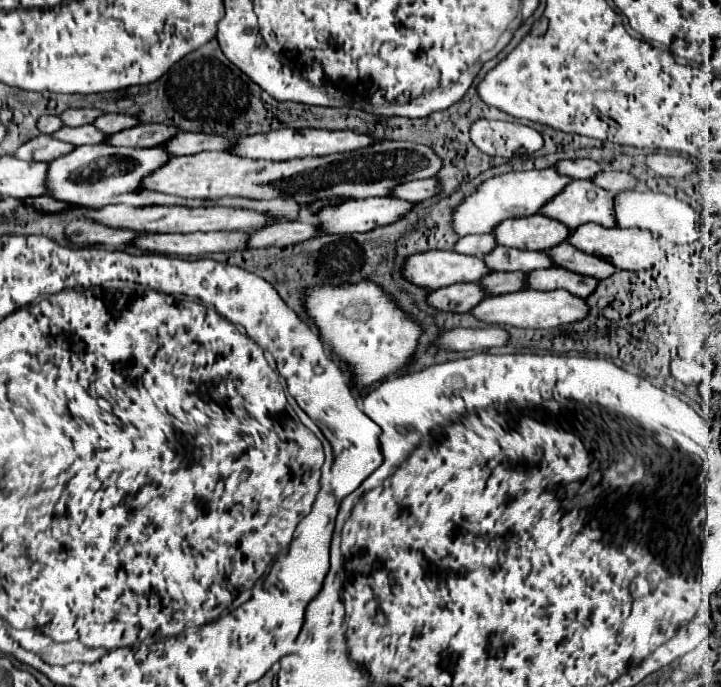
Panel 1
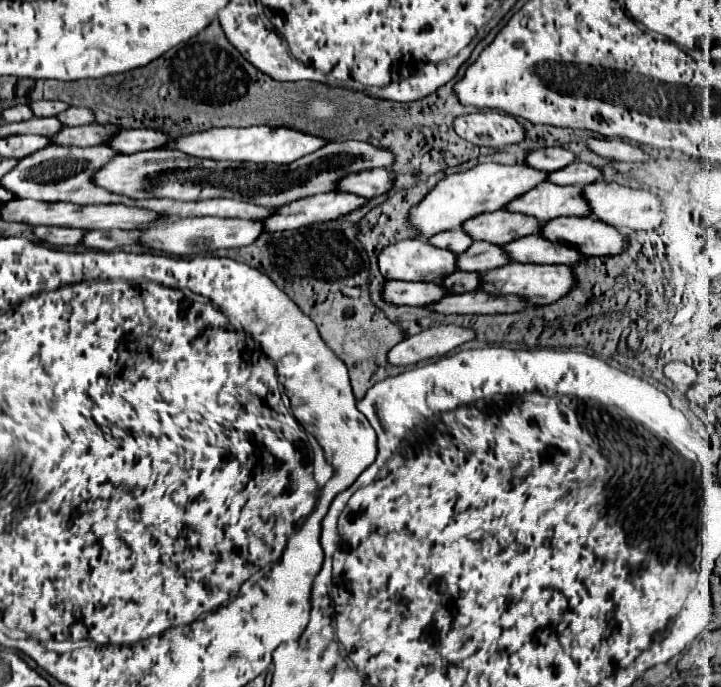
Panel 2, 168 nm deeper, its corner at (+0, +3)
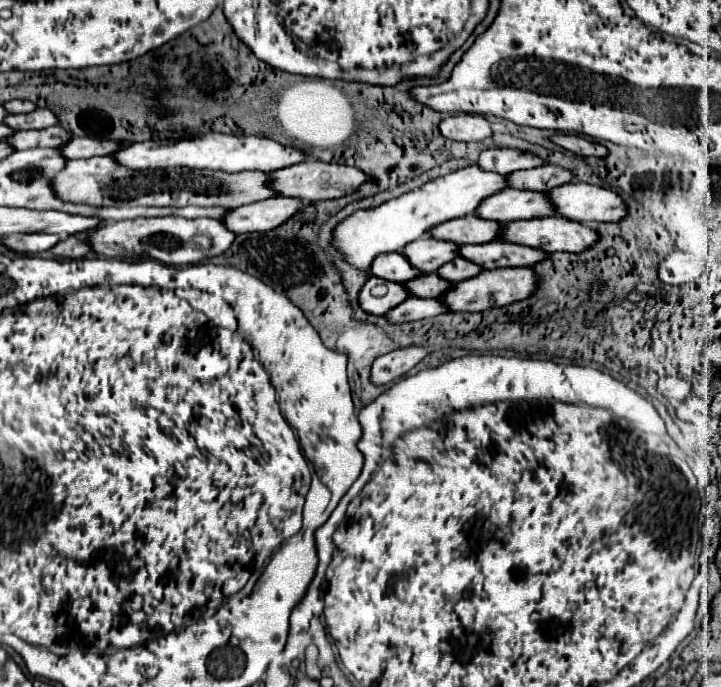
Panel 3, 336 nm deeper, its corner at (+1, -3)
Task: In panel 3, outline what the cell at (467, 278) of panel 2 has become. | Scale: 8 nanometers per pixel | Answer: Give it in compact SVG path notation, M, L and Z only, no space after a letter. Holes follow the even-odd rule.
M421 274L419 278L413 278L413 280L405 282L403 286L411 296L439 298L439 294L443 294L443 290L447 290L447 286L451 286L451 284L443 278L439 278L437 274Z

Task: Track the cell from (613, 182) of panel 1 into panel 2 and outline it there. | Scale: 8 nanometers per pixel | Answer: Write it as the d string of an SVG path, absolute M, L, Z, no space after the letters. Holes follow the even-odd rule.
M576 160L568 168L562 168L560 172L552 172L548 180L550 182L556 182L556 184L562 184L562 186L570 184L570 180L574 184L588 186L588 184L592 184L596 180L602 180L602 172L596 166L592 166L592 164L584 164L584 162L578 162Z

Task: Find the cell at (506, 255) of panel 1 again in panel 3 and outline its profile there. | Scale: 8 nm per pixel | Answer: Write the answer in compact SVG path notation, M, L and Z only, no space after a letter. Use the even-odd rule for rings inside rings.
M455 258L453 262L447 262L447 264L443 264L439 270L437 270L437 274L443 278L443 280L447 280L447 282L451 282L451 284L455 284L455 282L461 282L463 278L473 278L475 274L479 274L481 270L479 270L479 266L475 266L473 262L463 262L463 258Z

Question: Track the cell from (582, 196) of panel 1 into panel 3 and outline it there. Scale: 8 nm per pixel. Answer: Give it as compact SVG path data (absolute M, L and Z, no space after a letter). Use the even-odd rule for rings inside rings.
M503 188L501 192L485 198L477 206L475 214L485 220L493 220L493 218L529 220L529 218L539 218L539 216L553 216L555 210L549 204L545 194Z

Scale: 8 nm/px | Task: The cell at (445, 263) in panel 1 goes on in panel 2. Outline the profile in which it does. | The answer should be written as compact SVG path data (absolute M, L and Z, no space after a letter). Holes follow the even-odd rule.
M402 240L382 250L378 264L386 280L406 280L406 282L442 282L446 276L458 270L456 254L436 248L426 240Z

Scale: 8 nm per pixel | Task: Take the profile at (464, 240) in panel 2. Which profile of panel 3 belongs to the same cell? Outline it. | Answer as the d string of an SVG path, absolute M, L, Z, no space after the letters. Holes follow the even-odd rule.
M423 236L415 242L409 242L403 248L403 256L421 274L431 274L431 272L437 272L439 266L443 266L445 262L451 262L457 256L455 248L457 246L451 244L451 242L435 240L431 236Z

